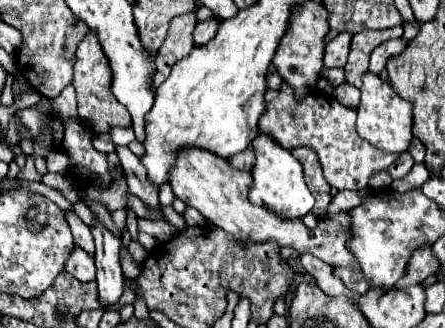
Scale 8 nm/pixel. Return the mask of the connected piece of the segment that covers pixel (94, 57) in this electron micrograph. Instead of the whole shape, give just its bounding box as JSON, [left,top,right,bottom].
[73,32,131,132]

